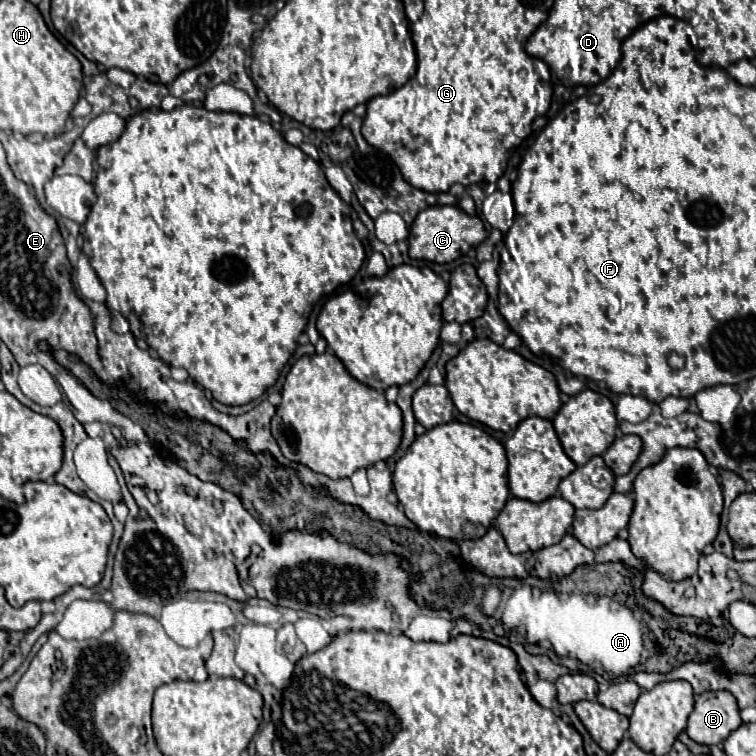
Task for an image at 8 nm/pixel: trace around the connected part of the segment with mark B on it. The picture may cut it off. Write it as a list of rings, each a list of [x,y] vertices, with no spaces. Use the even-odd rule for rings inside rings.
[[[705,692],[701,696],[695,698],[695,708],[689,714],[689,722],[687,722],[687,736],[699,744],[719,744],[723,742],[735,728],[741,726],[741,718],[739,718],[739,708],[735,698],[729,692]]]

